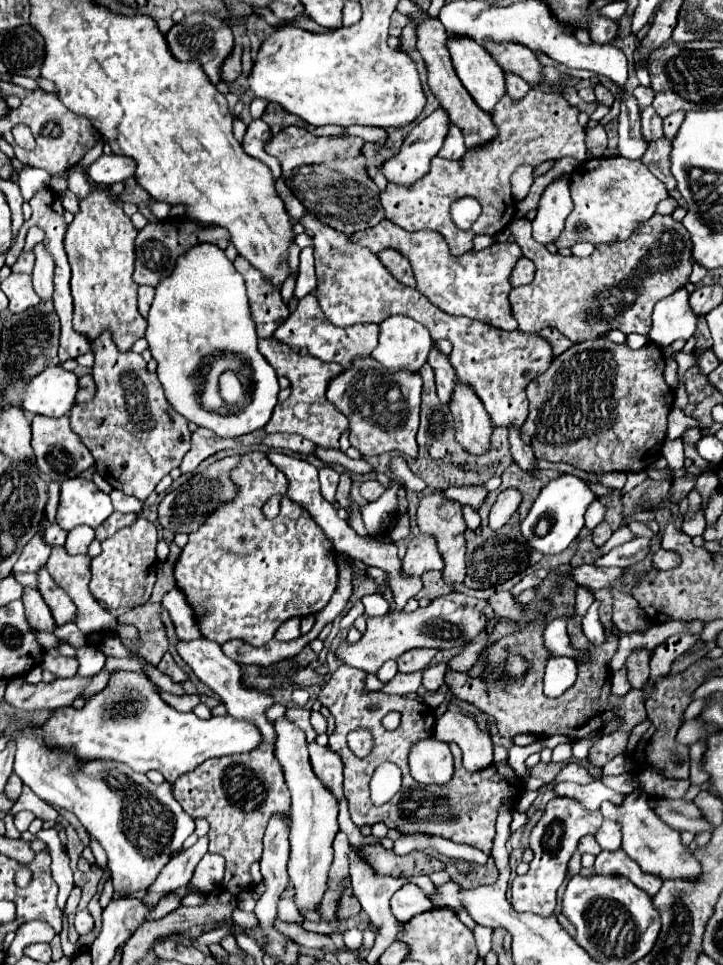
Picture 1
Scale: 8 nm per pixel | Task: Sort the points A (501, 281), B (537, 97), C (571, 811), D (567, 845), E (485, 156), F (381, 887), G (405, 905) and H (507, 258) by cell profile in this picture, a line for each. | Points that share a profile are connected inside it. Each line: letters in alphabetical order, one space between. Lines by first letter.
A H
B E
C D
F
G

